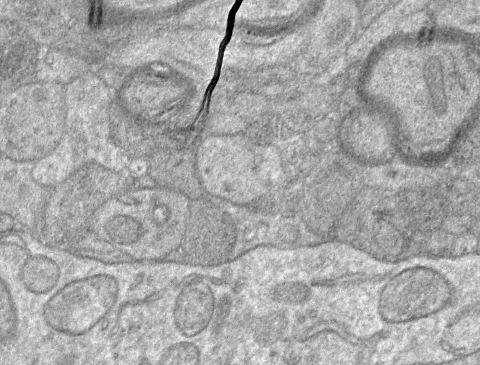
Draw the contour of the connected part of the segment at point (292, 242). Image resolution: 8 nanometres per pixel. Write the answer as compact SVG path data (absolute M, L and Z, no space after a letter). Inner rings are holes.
M206 194L191 202L187 230L181 244L180 262L193 265L218 265L230 262L260 246L295 248L324 243L331 235L320 235L306 225L300 215L256 212L251 206L238 205L226 199Z

